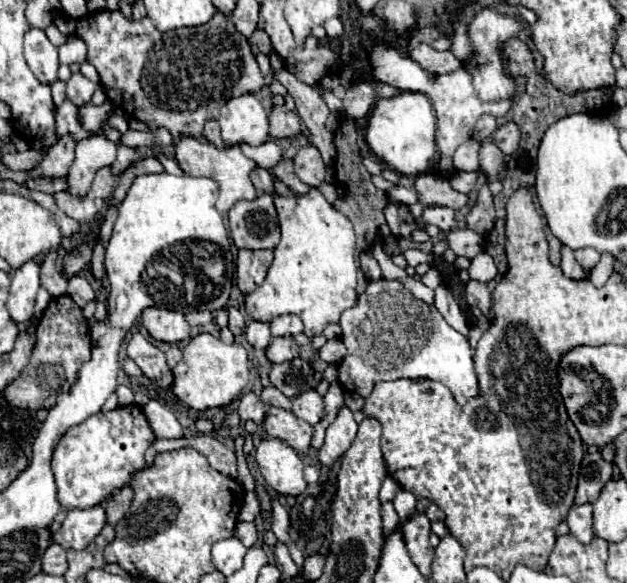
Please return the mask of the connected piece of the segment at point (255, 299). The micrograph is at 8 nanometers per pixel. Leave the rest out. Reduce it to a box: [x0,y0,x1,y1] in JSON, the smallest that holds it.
[246,188,356,338]

